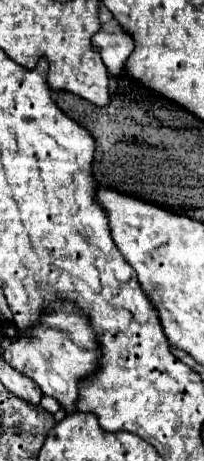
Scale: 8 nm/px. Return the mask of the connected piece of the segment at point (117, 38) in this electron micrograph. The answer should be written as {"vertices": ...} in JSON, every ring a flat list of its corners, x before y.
{"vertices":[[110,20,108,24,102,24,100,32,94,36,92,42,100,48,106,68,114,76,118,76,124,68,124,62,128,60,128,56,134,50,132,36,116,20]]}

